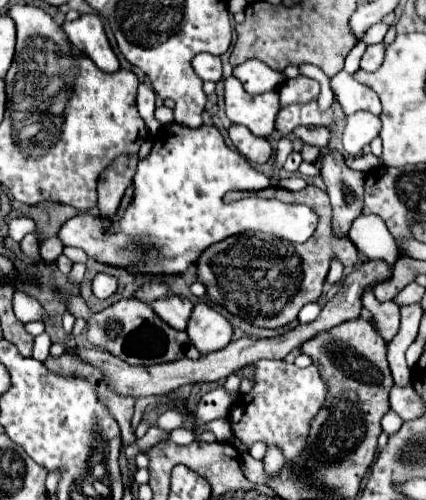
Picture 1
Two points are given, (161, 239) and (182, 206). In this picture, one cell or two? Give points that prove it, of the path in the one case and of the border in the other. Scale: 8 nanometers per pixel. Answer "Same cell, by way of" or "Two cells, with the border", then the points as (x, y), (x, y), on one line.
Same cell, by way of (175, 222)

